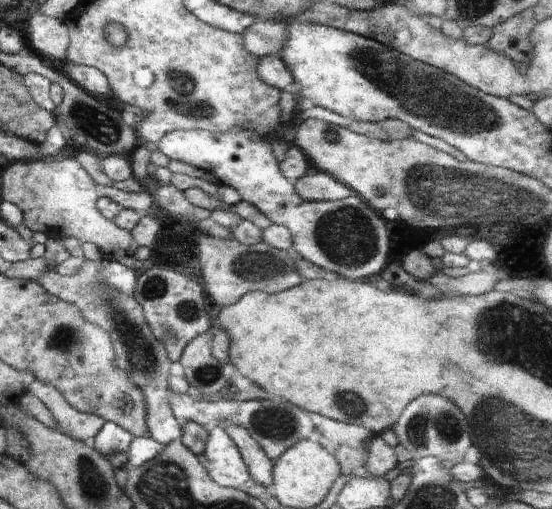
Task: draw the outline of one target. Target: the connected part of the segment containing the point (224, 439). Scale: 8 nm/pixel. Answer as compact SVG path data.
M221 426L209 430L203 454L207 457L208 474L218 484L238 489L249 479L248 464L240 448Z

